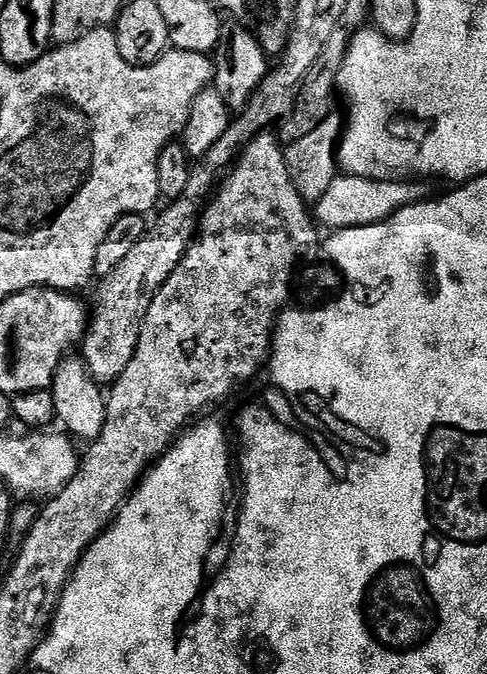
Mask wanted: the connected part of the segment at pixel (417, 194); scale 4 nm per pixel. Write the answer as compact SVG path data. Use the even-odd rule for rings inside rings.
M347 174L337 175L334 182L330 182L330 190L322 194L322 198L315 201L314 216L325 229L335 230L338 228L361 228L367 224L377 224L392 217L399 208L407 204L414 204L425 199L426 192L420 182L405 182L402 180L371 180L370 178L358 178Z

